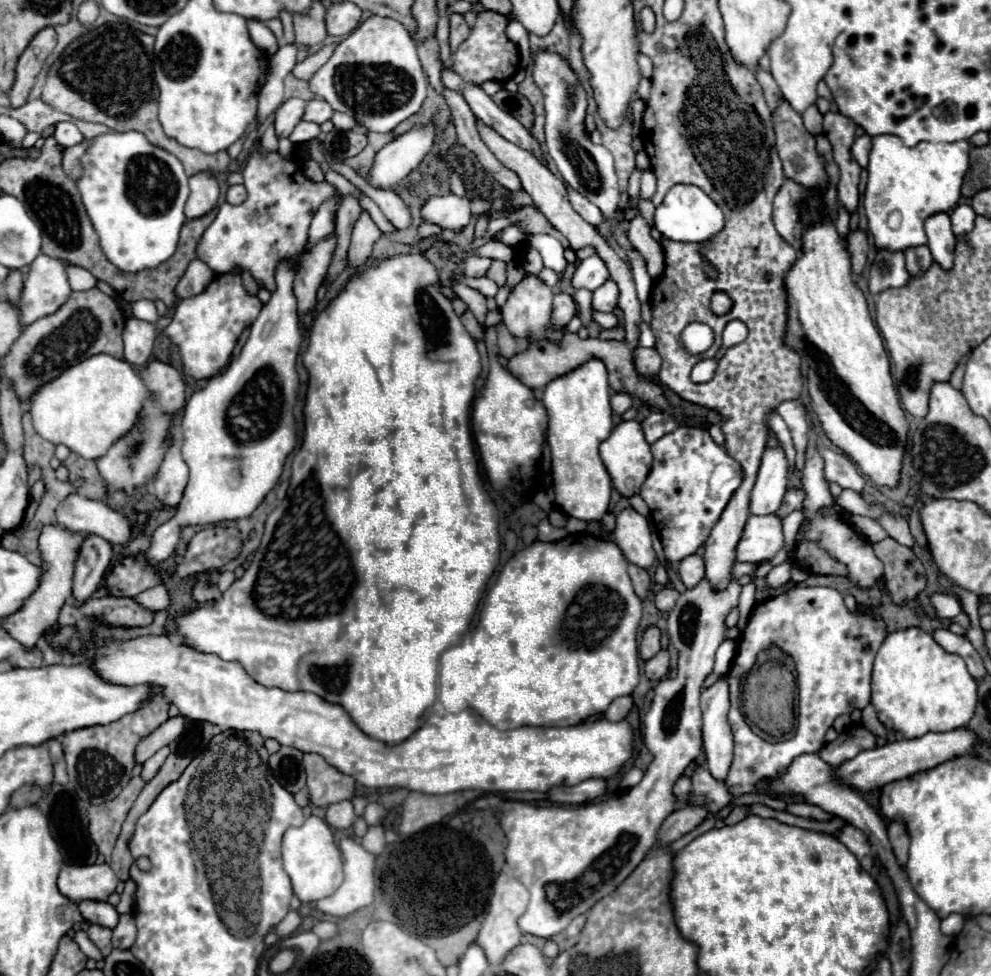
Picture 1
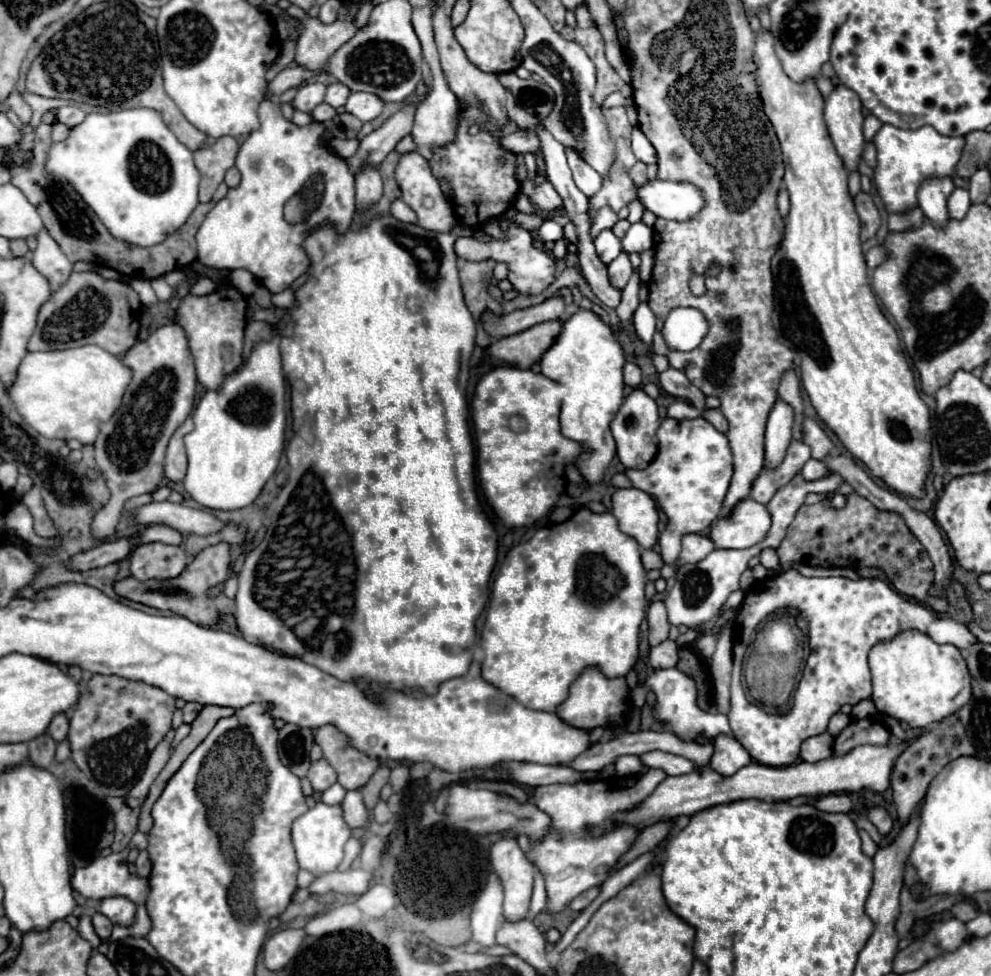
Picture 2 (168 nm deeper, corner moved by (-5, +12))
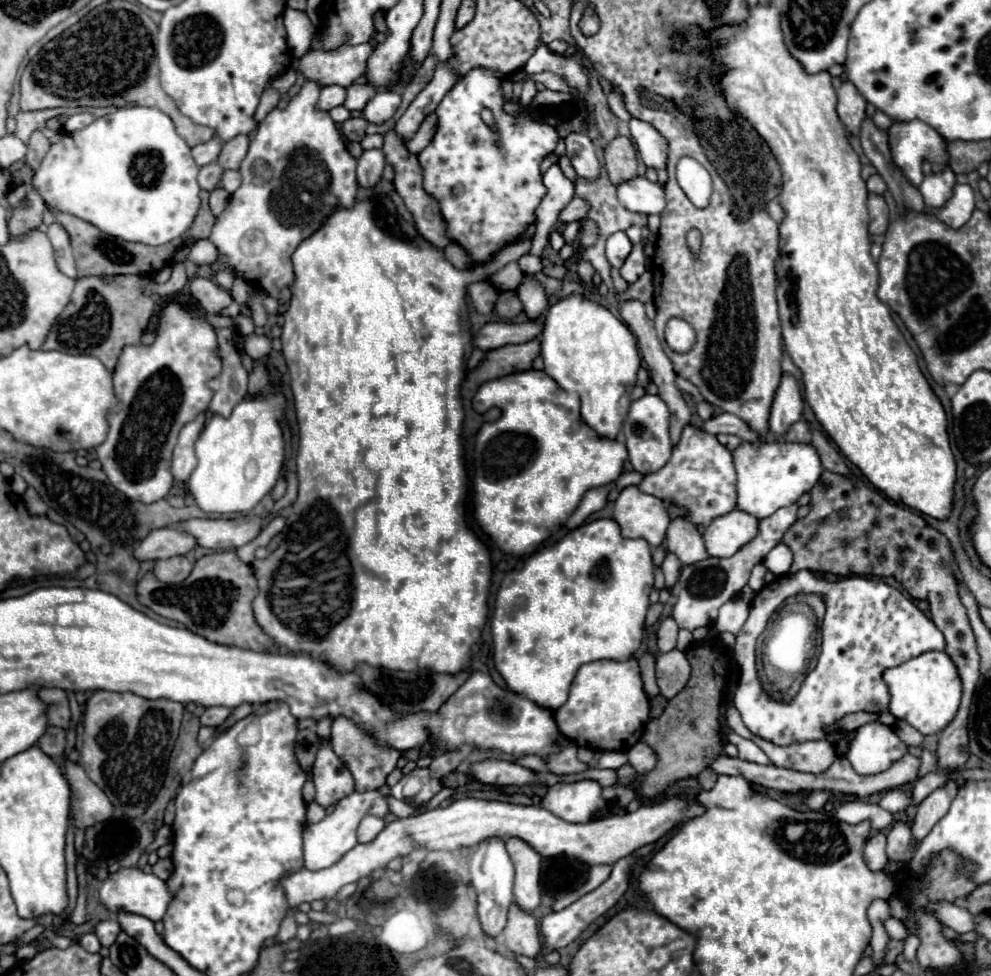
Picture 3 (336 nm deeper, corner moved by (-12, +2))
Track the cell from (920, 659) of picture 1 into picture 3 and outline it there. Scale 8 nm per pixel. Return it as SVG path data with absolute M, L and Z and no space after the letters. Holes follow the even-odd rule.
M930 650L900 666L884 670L884 682L890 690L888 710L898 718L914 726L920 734L938 734L944 730L958 712L962 698L962 682L958 668L946 652Z

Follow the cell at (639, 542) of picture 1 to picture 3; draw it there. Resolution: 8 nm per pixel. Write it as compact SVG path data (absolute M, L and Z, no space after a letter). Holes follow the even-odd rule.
M628 486L614 502L614 520L624 538L644 538L652 548L658 548L670 526L666 504L656 496Z

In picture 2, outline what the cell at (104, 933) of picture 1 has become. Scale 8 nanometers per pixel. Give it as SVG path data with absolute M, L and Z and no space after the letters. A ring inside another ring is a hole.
M95 914L93 916L93 928L95 928L95 932L97 932L97 936L101 938L101 940L107 940L109 936L111 936L111 930L113 930L113 922L107 918L107 916L103 916L103 914Z

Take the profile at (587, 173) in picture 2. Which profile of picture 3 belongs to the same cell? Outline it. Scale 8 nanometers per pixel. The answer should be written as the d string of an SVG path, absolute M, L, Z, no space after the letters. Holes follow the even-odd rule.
M568 134L566 142L566 156L572 162L576 174L588 182L596 182L600 178L600 162L594 152L594 144L588 140L586 134Z

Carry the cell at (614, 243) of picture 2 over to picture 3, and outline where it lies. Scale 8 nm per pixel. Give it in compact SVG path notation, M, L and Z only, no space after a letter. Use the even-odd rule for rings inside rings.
M616 232L606 240L606 258L612 268L620 268L632 250L632 242L626 232Z

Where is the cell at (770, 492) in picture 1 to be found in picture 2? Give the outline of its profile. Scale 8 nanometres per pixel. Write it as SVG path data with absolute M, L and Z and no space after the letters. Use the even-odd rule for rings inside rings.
M781 398L773 404L769 418L767 418L767 430L765 430L765 464L775 468L781 464L785 450L791 442L791 426L793 426L793 408L785 404Z

